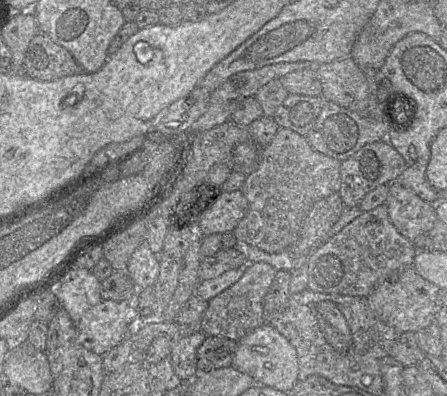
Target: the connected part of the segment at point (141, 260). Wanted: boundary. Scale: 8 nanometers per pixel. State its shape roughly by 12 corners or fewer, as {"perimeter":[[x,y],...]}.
{"perimeter":[[145,242],[127,274],[138,289],[154,286],[159,260]]}

